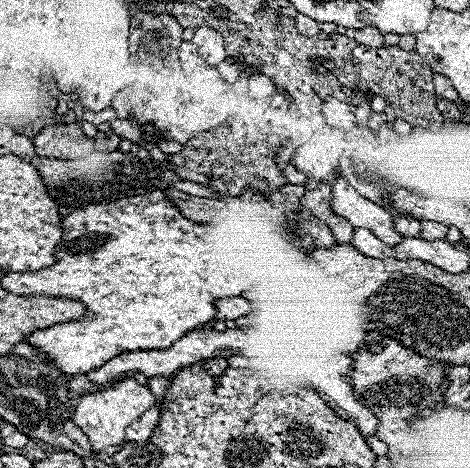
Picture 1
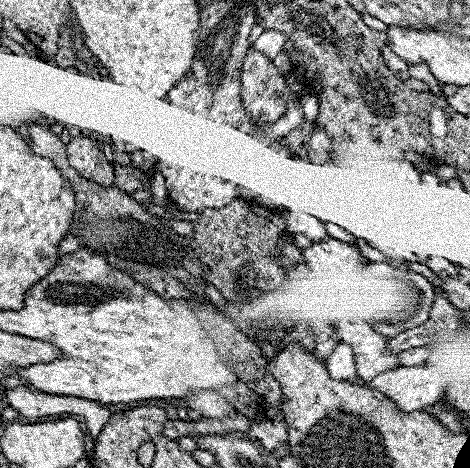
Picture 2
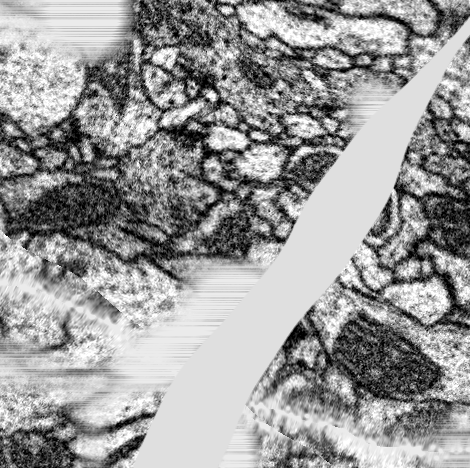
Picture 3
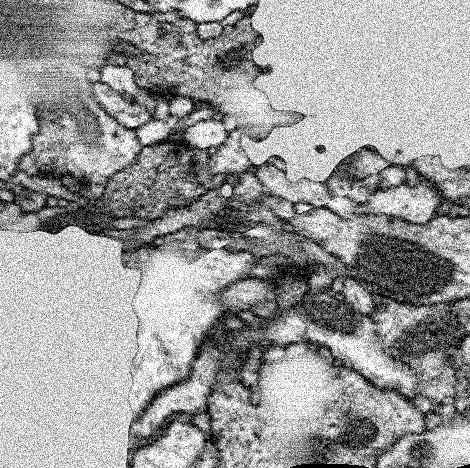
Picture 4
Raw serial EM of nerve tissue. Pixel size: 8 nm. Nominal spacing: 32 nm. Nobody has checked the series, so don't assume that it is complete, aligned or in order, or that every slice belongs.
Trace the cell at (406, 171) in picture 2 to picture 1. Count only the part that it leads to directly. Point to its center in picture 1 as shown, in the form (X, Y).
(335, 113)

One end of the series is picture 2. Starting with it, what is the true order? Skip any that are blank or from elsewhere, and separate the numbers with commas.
2, 3, 4, 1

